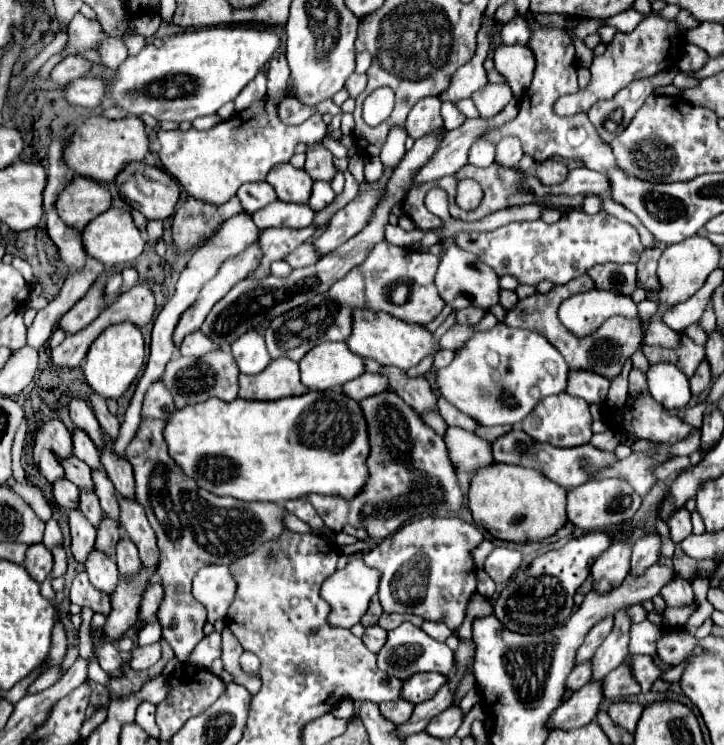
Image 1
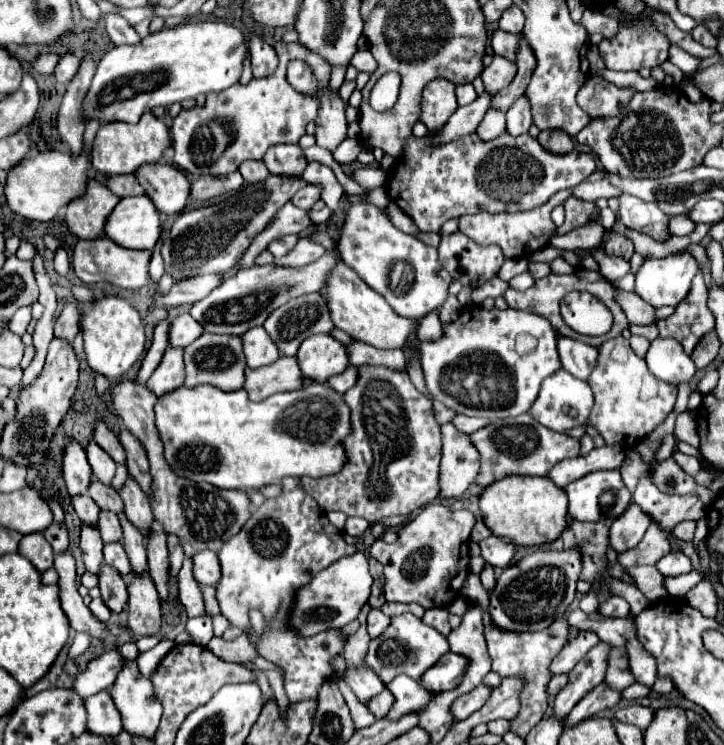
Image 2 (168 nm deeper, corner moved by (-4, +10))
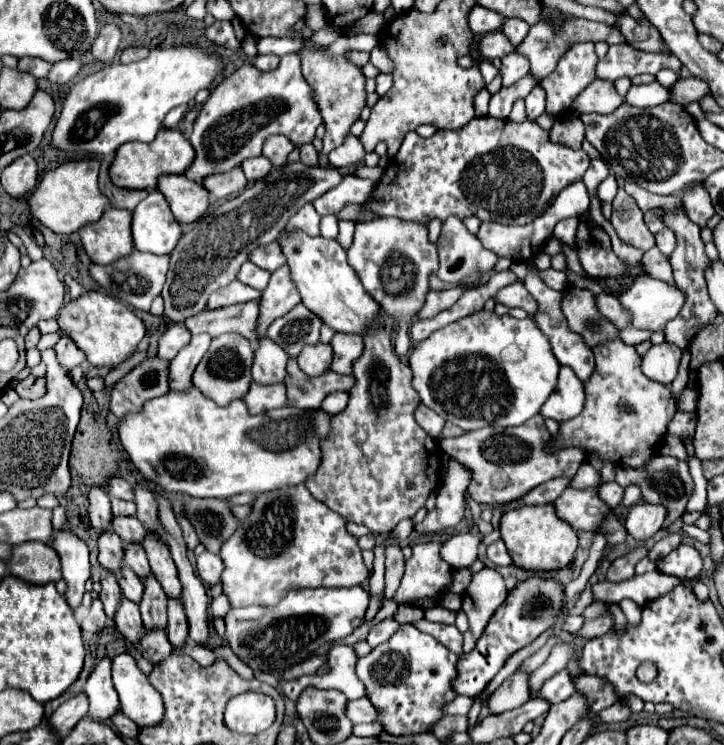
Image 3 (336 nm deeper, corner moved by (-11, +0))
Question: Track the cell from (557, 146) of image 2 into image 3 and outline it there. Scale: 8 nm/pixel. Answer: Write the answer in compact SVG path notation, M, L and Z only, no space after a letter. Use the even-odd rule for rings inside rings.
M563 116L563 120L555 120L555 126L549 134L551 142L569 146L573 150L581 148L583 136L585 136L585 128L579 116Z

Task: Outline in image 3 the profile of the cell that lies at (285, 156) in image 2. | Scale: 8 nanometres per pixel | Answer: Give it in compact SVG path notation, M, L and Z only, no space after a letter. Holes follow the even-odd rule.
M271 136L271 140L267 140L267 146L263 146L263 156L269 158L273 166L281 168L287 164L287 156L293 148L295 146L285 136Z

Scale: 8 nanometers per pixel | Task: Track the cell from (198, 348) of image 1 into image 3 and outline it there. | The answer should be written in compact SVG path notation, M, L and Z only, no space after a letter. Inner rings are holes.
M173 324L167 328L159 340L159 358L163 360L173 360L175 354L185 348L191 342L191 332L187 330L185 324Z

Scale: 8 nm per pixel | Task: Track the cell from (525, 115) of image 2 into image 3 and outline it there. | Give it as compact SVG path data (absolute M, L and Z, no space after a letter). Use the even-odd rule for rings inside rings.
M535 86L531 94L525 98L525 110L527 110L527 120L531 122L535 122L545 112L545 96L541 86Z

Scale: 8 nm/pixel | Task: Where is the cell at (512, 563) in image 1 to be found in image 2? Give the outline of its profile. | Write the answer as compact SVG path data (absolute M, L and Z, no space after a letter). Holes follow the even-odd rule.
M488 536L486 540L480 542L480 548L482 548L482 558L492 566L508 566L508 562L516 552L514 544L508 544L498 536Z

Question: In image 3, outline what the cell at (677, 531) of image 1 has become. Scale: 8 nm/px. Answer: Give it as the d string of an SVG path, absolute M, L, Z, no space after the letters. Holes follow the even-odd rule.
M655 456L651 460L651 464L645 470L635 470L635 468L627 468L627 466L617 466L615 470L615 480L627 488L629 484L641 484L641 494L645 498L645 502L649 504L661 504L667 508L667 518L665 524L669 526L671 522L675 522L683 512L685 512L685 504L693 494L693 478L689 474L689 466L683 460L677 460L673 456Z

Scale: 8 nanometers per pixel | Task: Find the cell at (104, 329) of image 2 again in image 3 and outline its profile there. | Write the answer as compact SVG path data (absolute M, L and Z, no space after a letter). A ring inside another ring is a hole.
M85 292L77 300L71 300L61 308L57 322L61 330L85 352L89 364L97 368L109 366L115 370L119 364L127 362L137 352L137 346L145 336L143 320L135 316L127 304L103 292Z

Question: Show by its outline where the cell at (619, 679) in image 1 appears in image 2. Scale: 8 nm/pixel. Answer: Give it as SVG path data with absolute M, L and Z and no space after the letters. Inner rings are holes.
M600 684L600 686L596 686L590 694L586 694L586 696L574 706L574 710L566 716L568 722L564 722L564 728L572 728L572 726L576 726L578 722L596 716L598 712L616 706L618 702L620 702L620 692L610 690L606 684Z

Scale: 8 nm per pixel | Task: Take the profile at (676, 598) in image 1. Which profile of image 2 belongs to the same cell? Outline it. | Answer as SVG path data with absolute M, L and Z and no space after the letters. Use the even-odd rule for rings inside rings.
M676 548L670 554L666 554L664 558L660 558L660 562L656 562L656 568L664 576L680 576L680 574L690 572L692 564L690 564L690 558Z

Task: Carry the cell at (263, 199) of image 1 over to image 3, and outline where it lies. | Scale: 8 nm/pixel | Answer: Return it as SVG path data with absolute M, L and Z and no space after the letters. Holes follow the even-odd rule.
M257 156L255 160L247 160L245 164L241 164L241 168L243 168L247 180L255 182L255 180L263 180L273 166L265 156Z

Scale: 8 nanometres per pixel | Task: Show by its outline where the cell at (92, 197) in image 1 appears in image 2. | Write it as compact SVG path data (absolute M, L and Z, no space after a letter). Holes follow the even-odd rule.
M90 180L88 192L68 204L66 224L80 240L92 240L104 234L104 222L116 208L120 198L112 194L104 184Z

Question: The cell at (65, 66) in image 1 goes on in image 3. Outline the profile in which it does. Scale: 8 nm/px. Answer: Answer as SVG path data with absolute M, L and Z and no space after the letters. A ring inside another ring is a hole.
M21 58L17 68L19 68L21 72L29 72L29 74L33 74L37 80L41 80L41 78L47 78L47 76L49 76L51 66L53 66L51 62L41 60L41 58Z

